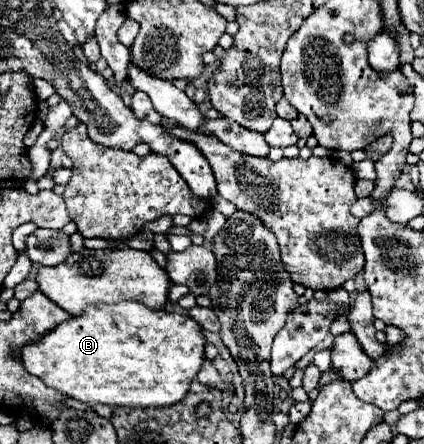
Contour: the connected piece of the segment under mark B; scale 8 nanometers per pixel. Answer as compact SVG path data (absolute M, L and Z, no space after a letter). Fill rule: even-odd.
M141 302L91 304L85 306L83 314L59 324L41 340L25 344L21 350L21 362L29 374L41 378L49 388L89 406L107 404L113 408L161 408L173 406L185 398L197 372L197 366L193 364L203 364L205 360L203 346L205 338L201 334L201 326L187 314L153 310Z

